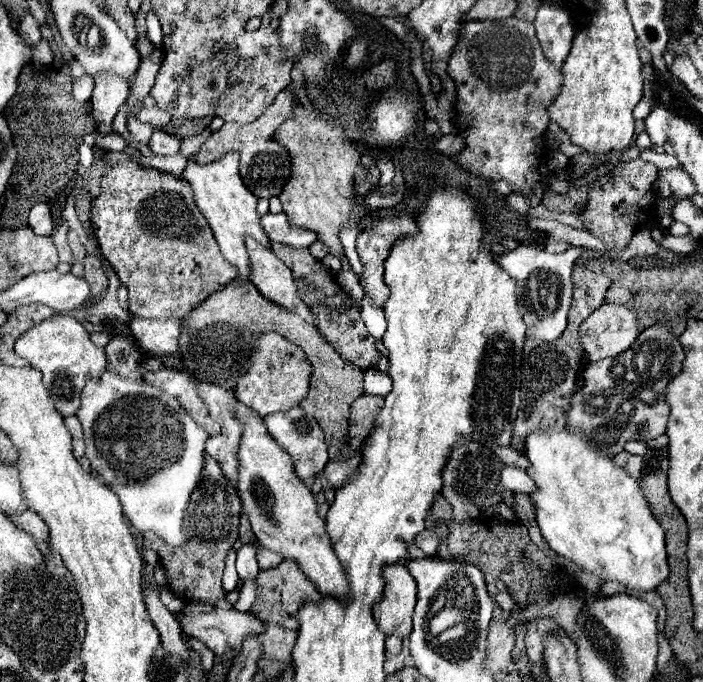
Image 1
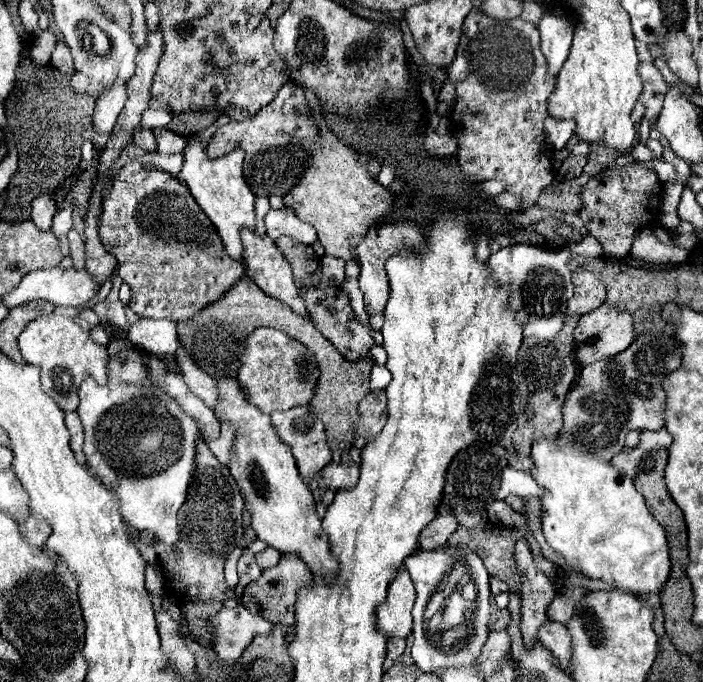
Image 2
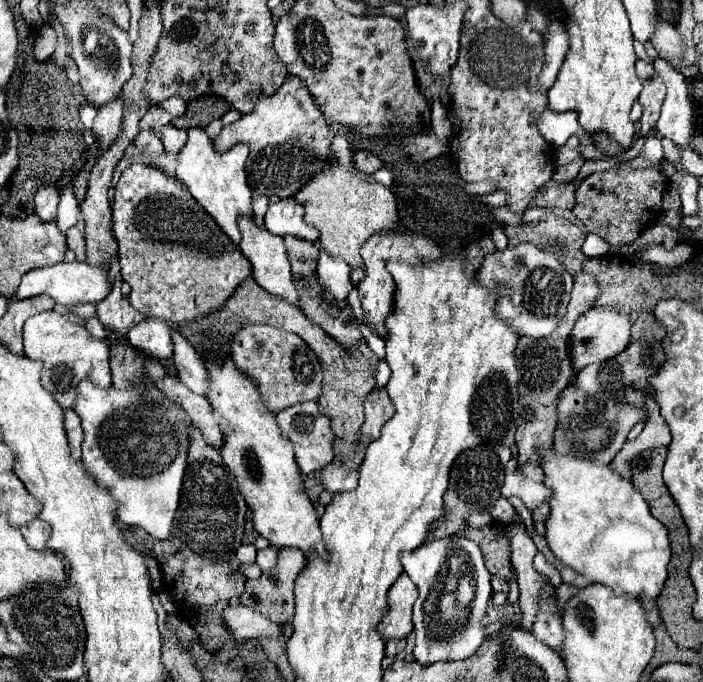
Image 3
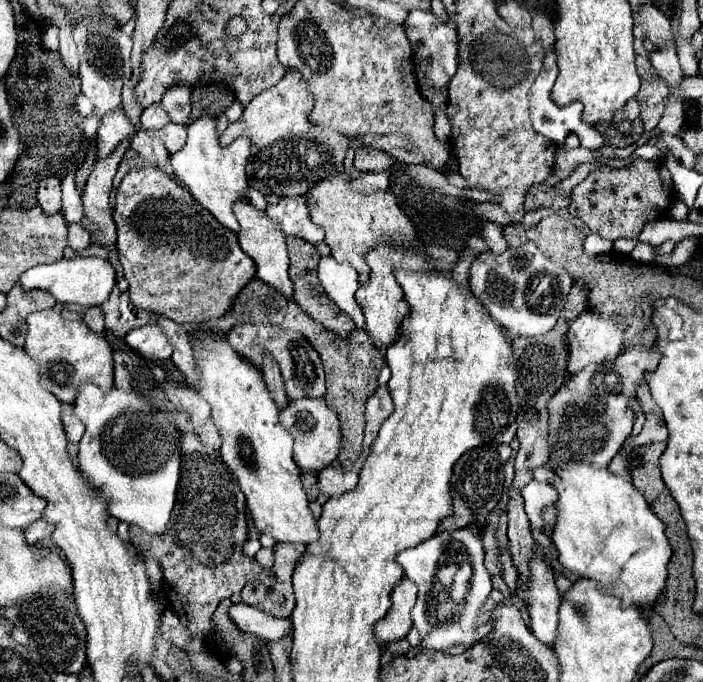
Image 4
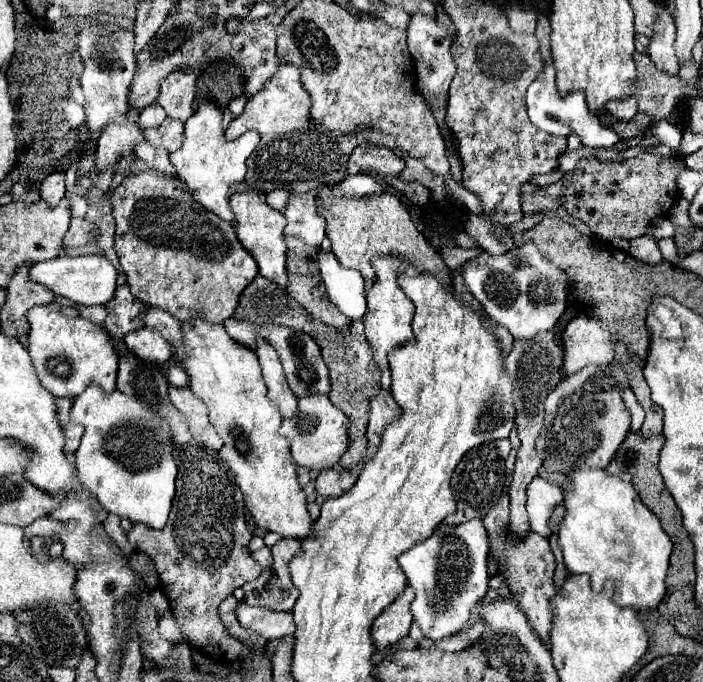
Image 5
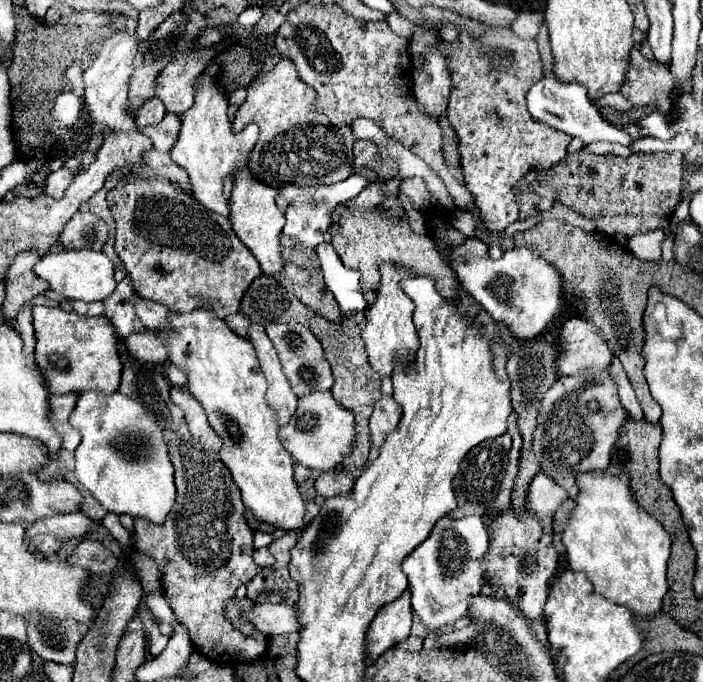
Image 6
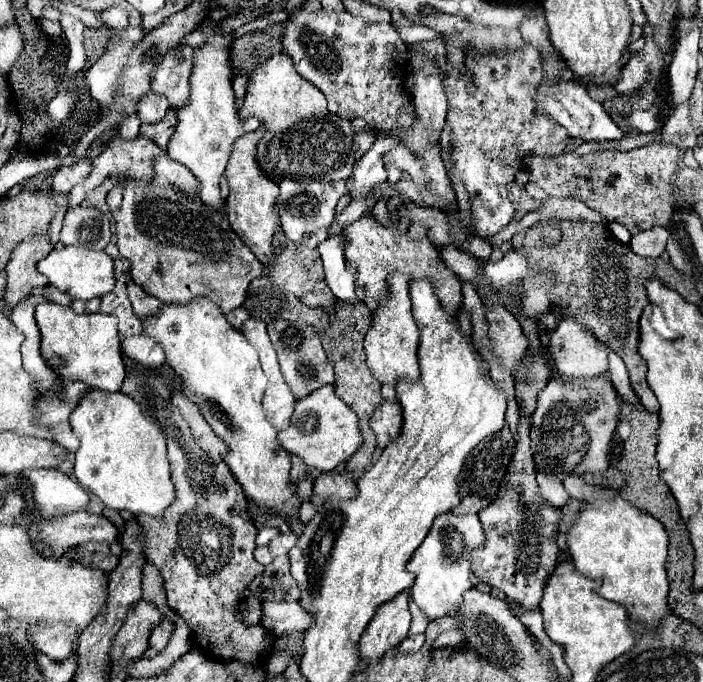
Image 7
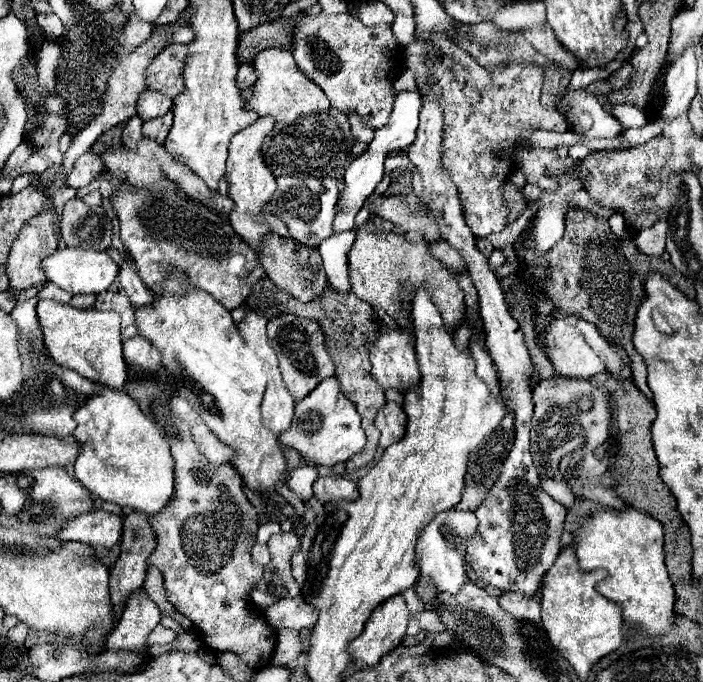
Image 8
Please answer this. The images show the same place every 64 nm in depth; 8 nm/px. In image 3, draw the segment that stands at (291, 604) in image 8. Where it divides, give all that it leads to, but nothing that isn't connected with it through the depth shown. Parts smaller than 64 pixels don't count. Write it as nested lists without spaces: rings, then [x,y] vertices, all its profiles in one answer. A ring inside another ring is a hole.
[[[228,606],[224,610],[224,622],[236,640],[248,638],[278,638],[282,634],[282,624],[270,622],[256,610],[248,610],[246,606]]]

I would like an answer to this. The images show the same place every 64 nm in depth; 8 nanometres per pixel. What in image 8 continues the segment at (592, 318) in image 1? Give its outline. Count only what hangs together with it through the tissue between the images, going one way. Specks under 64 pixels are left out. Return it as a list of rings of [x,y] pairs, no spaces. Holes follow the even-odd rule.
[[[552,320],[548,324],[544,352],[554,372],[564,378],[590,378],[606,370],[602,358],[586,344],[584,336],[564,320]]]

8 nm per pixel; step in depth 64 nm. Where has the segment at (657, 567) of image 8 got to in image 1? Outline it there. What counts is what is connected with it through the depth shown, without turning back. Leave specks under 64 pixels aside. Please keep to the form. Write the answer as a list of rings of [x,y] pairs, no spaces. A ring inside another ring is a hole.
[[[562,430],[562,432],[538,432],[538,434],[530,434],[526,438],[526,456],[530,460],[530,466],[528,466],[528,474],[530,478],[534,480],[536,484],[536,492],[530,494],[532,502],[536,504],[536,520],[538,520],[538,526],[542,530],[542,536],[544,540],[550,544],[550,548],[558,554],[558,556],[564,556],[566,560],[574,562],[576,566],[580,566],[584,572],[590,572],[590,574],[596,574],[598,578],[602,580],[614,580],[614,582],[620,582],[624,584],[628,590],[638,590],[638,592],[652,592],[656,590],[658,584],[662,584],[666,578],[668,578],[668,562],[666,562],[666,544],[664,544],[664,530],[662,526],[658,524],[658,520],[652,516],[650,508],[648,508],[648,502],[638,486],[638,480],[630,478],[620,466],[616,466],[610,458],[598,454],[590,444],[588,444],[588,438],[580,432],[568,432],[568,430]]]

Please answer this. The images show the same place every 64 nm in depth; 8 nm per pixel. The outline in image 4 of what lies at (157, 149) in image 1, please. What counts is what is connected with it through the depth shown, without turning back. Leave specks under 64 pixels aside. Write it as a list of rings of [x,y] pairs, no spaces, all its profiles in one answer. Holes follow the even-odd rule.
[[[168,122],[166,128],[160,128],[160,130],[148,132],[148,134],[154,136],[154,138],[158,138],[158,140],[166,146],[166,150],[168,150],[170,154],[178,152],[178,150],[184,146],[184,142],[186,142],[186,126],[182,126],[182,124],[172,124],[172,122]]]

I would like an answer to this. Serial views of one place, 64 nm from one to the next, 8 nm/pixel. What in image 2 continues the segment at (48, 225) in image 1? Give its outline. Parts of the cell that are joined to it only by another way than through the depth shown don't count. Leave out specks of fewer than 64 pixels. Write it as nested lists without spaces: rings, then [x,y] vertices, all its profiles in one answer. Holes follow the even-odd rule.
[[[42,194],[32,202],[32,220],[38,224],[38,228],[46,230],[52,226],[52,218],[56,214],[56,202],[52,194]]]

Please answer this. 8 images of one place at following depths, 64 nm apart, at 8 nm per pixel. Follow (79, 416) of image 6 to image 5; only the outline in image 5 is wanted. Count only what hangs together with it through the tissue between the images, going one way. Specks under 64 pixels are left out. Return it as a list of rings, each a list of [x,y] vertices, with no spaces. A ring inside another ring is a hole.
[[[90,386],[74,398],[70,420],[84,426],[84,436],[76,450],[76,470],[82,486],[104,506],[106,512],[126,516],[132,522],[144,522],[150,528],[164,528],[176,492],[176,464],[170,464],[172,446],[166,444],[166,436],[162,436],[164,424],[158,424],[158,416],[132,396],[118,390],[108,394],[98,386]],[[122,428],[150,428],[150,432],[158,432],[158,440],[154,440],[154,444],[158,444],[158,460],[154,460],[150,468],[126,468],[126,464],[110,452],[110,440],[114,440]]]

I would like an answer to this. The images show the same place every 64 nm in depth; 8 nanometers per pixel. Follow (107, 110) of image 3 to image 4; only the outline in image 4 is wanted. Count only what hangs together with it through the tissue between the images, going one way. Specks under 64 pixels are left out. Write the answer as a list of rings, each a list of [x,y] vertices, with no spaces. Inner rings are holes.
[[[122,110],[110,112],[102,118],[98,136],[96,136],[96,146],[98,146],[98,160],[106,160],[124,140],[132,140],[136,136],[132,122],[126,118]]]

